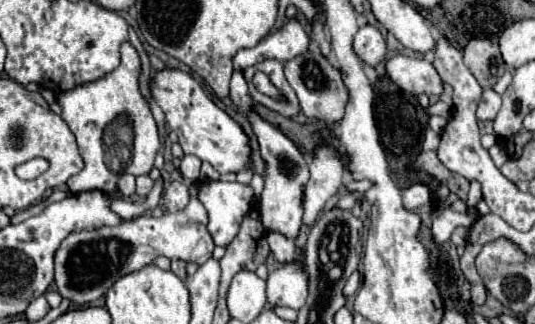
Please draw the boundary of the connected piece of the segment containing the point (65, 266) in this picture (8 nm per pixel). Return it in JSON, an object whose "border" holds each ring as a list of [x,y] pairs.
{"border":[[[191,196],[187,208],[175,214],[163,214],[161,218],[137,216],[129,222],[123,220],[113,228],[103,226],[93,232],[83,230],[69,234],[55,254],[55,284],[63,298],[69,298],[75,304],[87,304],[103,296],[121,276],[141,270],[157,256],[203,264],[211,258],[213,248],[213,238],[207,232],[207,212],[201,202]]]}

